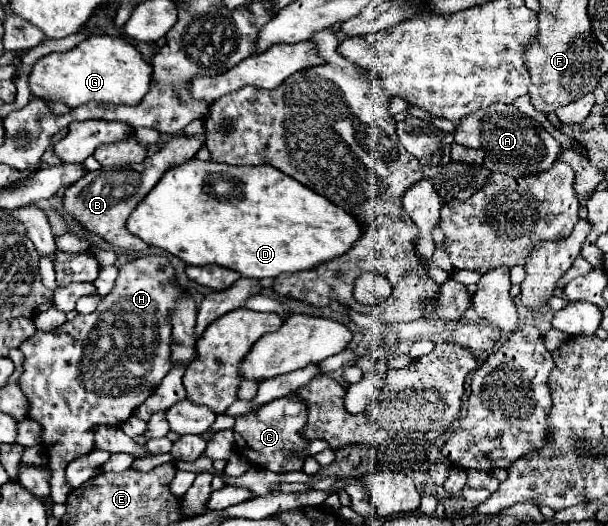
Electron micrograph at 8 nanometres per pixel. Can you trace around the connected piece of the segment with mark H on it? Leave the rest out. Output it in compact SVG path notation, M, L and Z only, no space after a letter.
M147 255L127 261L119 267L115 289L99 303L93 313L77 313L75 319L65 321L51 333L37 331L19 347L25 355L19 385L29 399L29 417L43 427L43 445L49 453L47 465L53 469L49 483L55 503L65 505L71 491L65 481L65 467L73 459L93 449L93 427L117 427L127 421L171 371L171 315L179 297L185 297L185 291L173 283L173 277L175 269L163 255Z

